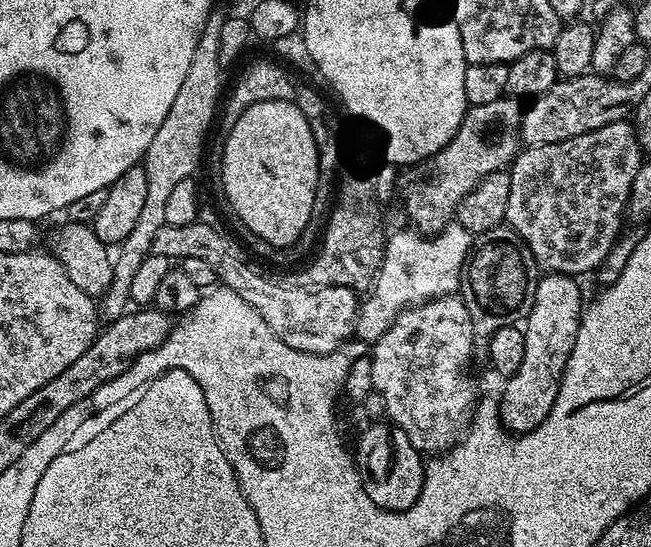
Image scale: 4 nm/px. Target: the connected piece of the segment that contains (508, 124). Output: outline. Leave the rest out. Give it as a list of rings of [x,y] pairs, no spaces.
[[[505,94],[486,106],[471,106],[464,113],[459,130],[450,138],[442,155],[437,154],[425,162],[415,165],[415,176],[429,175],[441,170],[455,179],[459,176],[468,189],[476,188],[487,175],[494,171],[505,170],[522,151],[520,138],[520,117],[522,104],[519,99]]]

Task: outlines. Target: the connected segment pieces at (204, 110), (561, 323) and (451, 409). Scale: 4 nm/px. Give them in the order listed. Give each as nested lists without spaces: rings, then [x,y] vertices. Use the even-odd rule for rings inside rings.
[[[219,15],[209,16],[204,32],[198,38],[198,46],[194,46],[194,58],[190,58],[190,66],[178,90],[178,98],[174,98],[174,106],[170,106],[170,114],[162,118],[162,126],[158,126],[158,134],[154,134],[154,142],[150,142],[144,155],[142,167],[146,170],[146,203],[142,206],[134,230],[130,230],[130,234],[126,234],[126,238],[118,245],[112,265],[112,281],[103,296],[99,297],[98,312],[103,319],[105,316],[105,321],[114,321],[129,311],[130,281],[134,279],[139,264],[150,255],[158,230],[162,230],[162,226],[166,224],[166,201],[178,182],[195,173],[196,163],[204,152],[204,139],[208,136],[208,127],[211,126],[212,119],[214,121],[217,119],[218,105],[222,100],[222,94],[220,96],[222,65],[218,54],[220,22]]]
[[[550,272],[541,275],[536,284],[534,306],[522,324],[526,342],[522,366],[503,381],[504,393],[498,396],[501,425],[513,434],[535,430],[548,417],[558,398],[560,379],[564,377],[570,350],[574,350],[582,315],[580,288],[576,283],[573,277]]]
[[[459,295],[435,296],[422,304],[413,304],[404,309],[398,318],[371,345],[370,357],[373,364],[374,391],[382,394],[386,402],[387,419],[400,428],[410,438],[410,442],[421,454],[443,454],[460,441],[468,431],[474,409],[478,403],[476,384],[468,373],[468,363],[472,360],[472,323]]]

